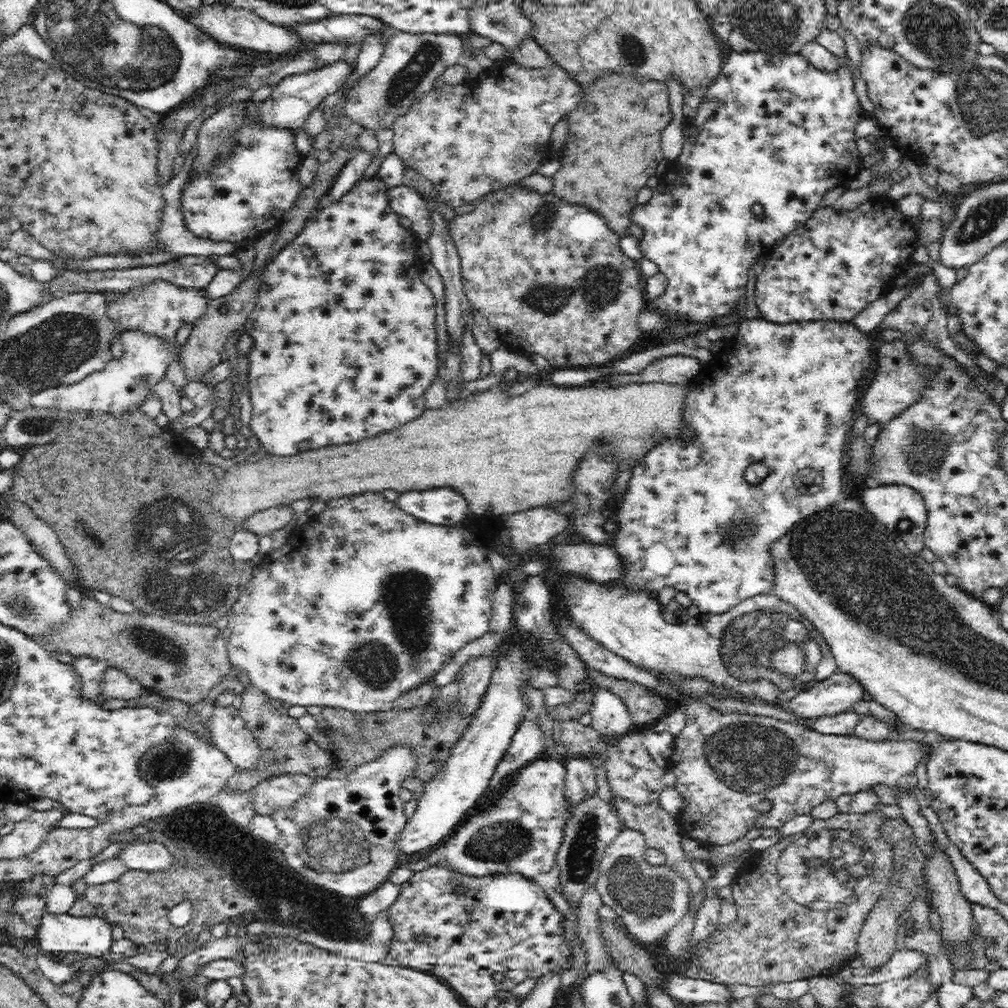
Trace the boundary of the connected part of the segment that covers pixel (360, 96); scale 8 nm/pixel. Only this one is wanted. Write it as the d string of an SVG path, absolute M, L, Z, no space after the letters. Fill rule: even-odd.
M398 32L392 37L378 66L353 88L353 98L342 112L349 116L352 127L372 131L378 126L390 126L412 104L416 96L434 88L434 80L450 65L462 62L464 37L454 34Z

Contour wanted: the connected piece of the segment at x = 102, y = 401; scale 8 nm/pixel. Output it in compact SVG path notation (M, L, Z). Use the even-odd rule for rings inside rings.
M140 332L121 333L123 354L118 360L112 358L100 370L88 372L78 382L58 384L48 389L41 389L31 394L33 406L55 406L56 408L83 408L96 412L112 413L114 415L128 414L144 404L152 386L165 379L166 368L178 349Z

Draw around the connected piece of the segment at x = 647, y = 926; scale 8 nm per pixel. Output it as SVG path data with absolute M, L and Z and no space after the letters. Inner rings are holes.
M626 828L618 833L618 836L608 845L601 858L601 873L595 885L601 894L602 900L611 906L616 914L617 920L632 938L645 947L654 946L658 940L665 939L671 928L682 918L688 910L690 902L688 896L688 883L680 879L671 868L666 865L652 866L644 859L644 852L648 847L648 840L636 830Z

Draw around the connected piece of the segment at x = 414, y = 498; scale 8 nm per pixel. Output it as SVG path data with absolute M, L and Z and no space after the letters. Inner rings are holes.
M448 488L404 492L398 496L396 504L424 522L445 527L458 526L466 515L466 500Z

